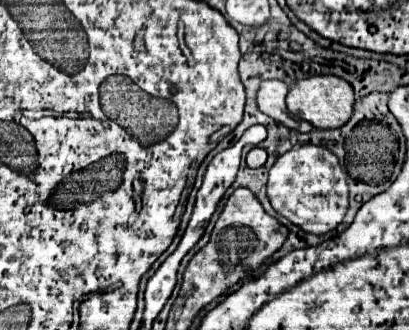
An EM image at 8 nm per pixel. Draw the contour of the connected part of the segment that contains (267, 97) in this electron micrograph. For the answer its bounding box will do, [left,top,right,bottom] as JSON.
[256,80,314,132]

